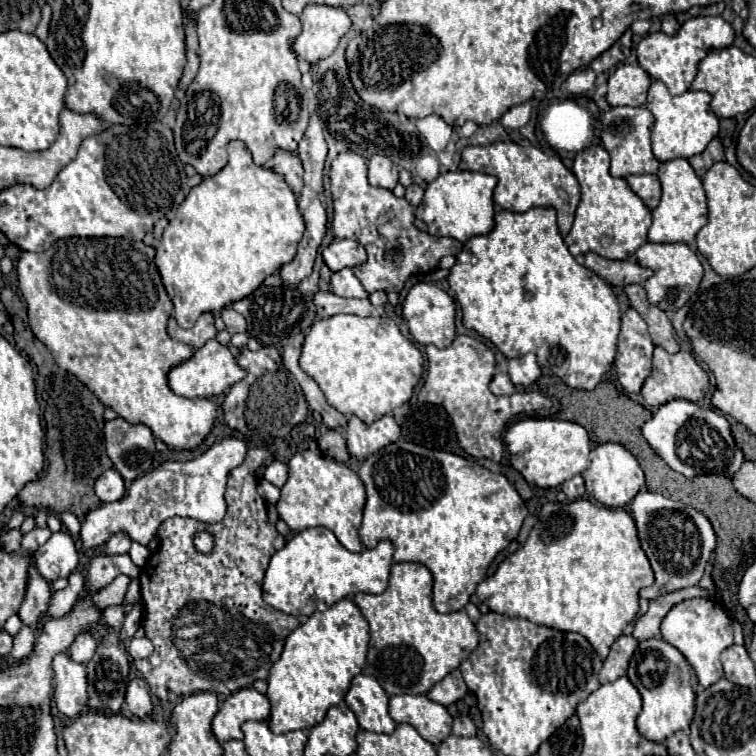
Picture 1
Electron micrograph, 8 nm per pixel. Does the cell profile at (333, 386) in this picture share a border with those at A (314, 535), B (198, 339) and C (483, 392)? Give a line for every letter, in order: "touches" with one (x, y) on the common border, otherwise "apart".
A: apart
B: apart
C: touches (424, 370)

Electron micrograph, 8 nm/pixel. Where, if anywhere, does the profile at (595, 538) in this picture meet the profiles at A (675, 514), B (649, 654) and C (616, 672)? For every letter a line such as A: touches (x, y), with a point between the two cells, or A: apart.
A: touches (643, 550)
B: apart
C: touches (612, 646)

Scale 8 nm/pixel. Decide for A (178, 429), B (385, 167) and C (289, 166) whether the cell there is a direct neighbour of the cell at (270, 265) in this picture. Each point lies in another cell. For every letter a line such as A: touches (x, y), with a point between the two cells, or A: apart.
A: touches (162, 282)
B: apart
C: touches (284, 180)

